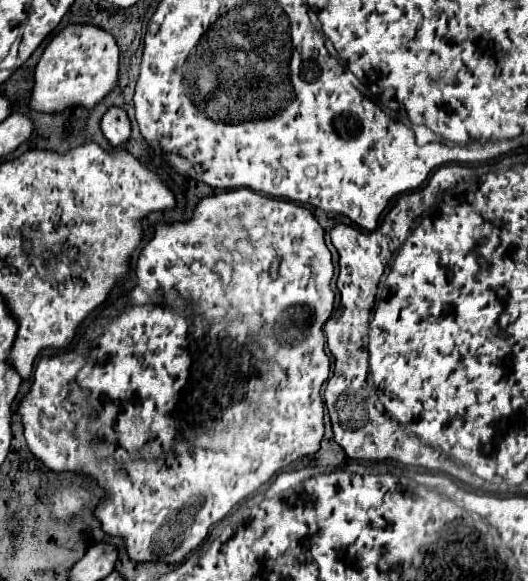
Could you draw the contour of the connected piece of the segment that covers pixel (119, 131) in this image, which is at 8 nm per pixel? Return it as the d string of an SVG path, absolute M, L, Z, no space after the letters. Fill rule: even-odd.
M110 107L102 117L102 133L112 147L122 147L130 139L130 119L124 109Z

